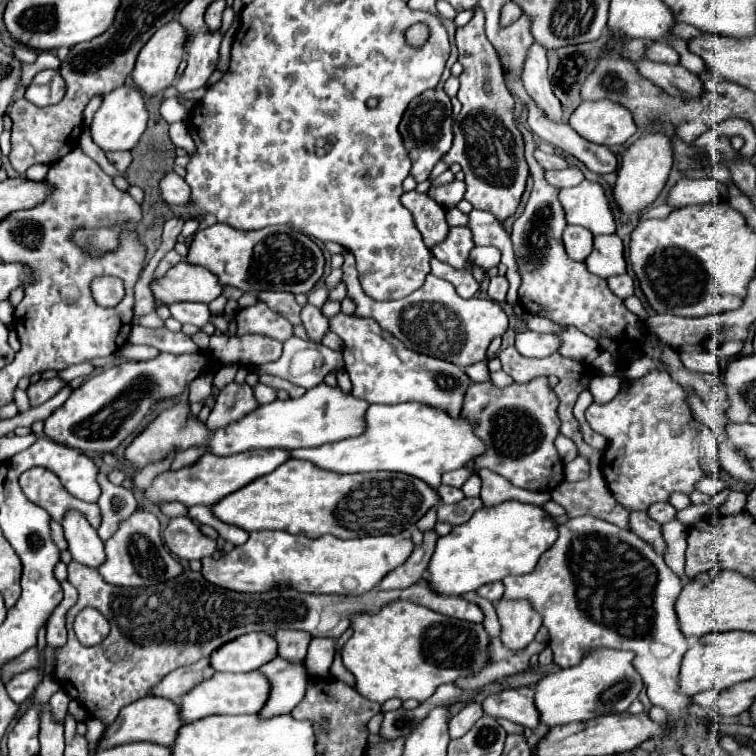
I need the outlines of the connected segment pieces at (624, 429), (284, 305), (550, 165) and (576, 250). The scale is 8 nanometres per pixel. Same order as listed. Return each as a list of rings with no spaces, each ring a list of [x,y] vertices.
[[[652,371],[636,379],[606,405],[592,403],[586,419],[596,433],[608,439],[608,447],[602,453],[602,475],[614,499],[626,509],[648,511],[652,503],[668,501],[672,491],[688,495],[704,475],[698,467],[694,431],[684,429],[692,419],[692,409],[686,403],[684,389],[666,371]]]
[[[262,291],[258,297],[276,313],[286,317],[292,325],[302,325],[300,321],[300,305],[296,303],[292,293],[276,293],[276,291]]]
[[[536,149],[534,151],[534,159],[538,161],[538,165],[542,165],[542,169],[564,169],[564,167],[568,167],[568,163],[566,163],[566,159],[562,157],[562,155],[546,155],[546,153],[542,153],[540,149]]]
[[[568,225],[564,229],[564,247],[570,259],[574,261],[584,261],[590,255],[592,249],[592,233],[584,227],[576,227],[576,225]]]

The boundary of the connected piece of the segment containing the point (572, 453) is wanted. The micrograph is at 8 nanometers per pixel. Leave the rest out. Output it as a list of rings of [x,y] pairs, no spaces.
[[[558,435],[558,437],[556,437],[556,449],[558,449],[560,457],[562,457],[566,463],[568,463],[568,461],[574,461],[574,459],[578,457],[576,445],[574,445],[570,439],[566,439],[564,435]]]

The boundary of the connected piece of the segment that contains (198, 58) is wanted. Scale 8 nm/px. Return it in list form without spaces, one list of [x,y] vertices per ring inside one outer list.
[[[200,31],[192,41],[188,43],[188,67],[182,75],[182,79],[176,81],[176,89],[180,93],[202,89],[208,81],[208,77],[216,71],[218,59],[220,59],[220,33],[208,33]]]

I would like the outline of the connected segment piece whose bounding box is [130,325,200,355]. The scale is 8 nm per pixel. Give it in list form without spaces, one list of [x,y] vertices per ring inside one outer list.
[[[132,327],[130,333],[130,341],[132,343],[144,343],[144,345],[152,345],[158,351],[164,353],[198,353],[198,345],[184,333],[172,333],[168,329],[146,329],[146,327]]]

